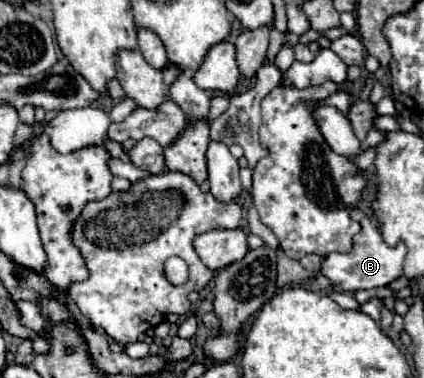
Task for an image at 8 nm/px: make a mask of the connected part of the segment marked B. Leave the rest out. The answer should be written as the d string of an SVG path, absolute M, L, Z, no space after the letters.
M359 208L351 210L351 218L361 224L361 232L353 236L353 252L349 254L337 254L331 252L323 256L321 272L329 278L329 282L335 288L341 288L343 292L355 292L355 290L373 290L381 286L389 286L393 280L403 276L403 258L407 254L407 248L403 242L397 246L387 246L379 234L377 224Z

